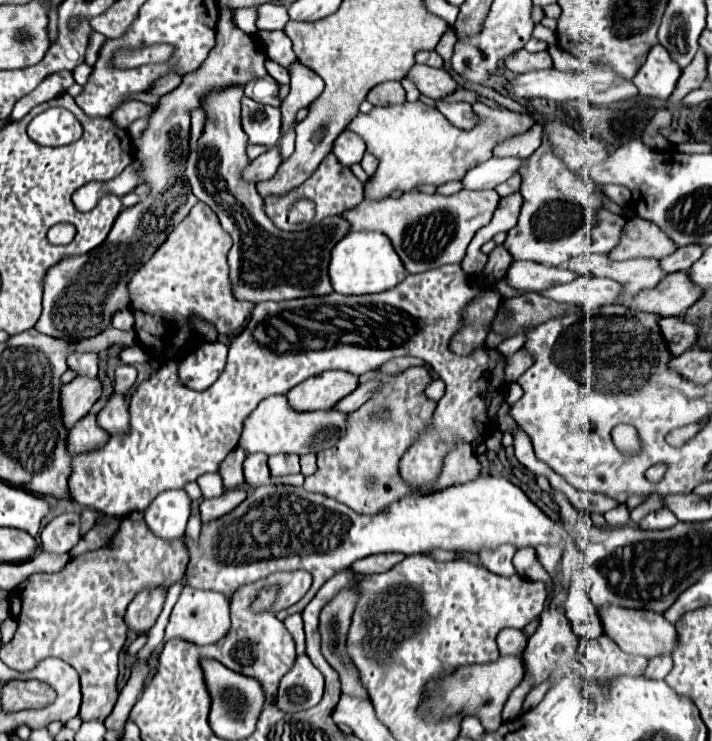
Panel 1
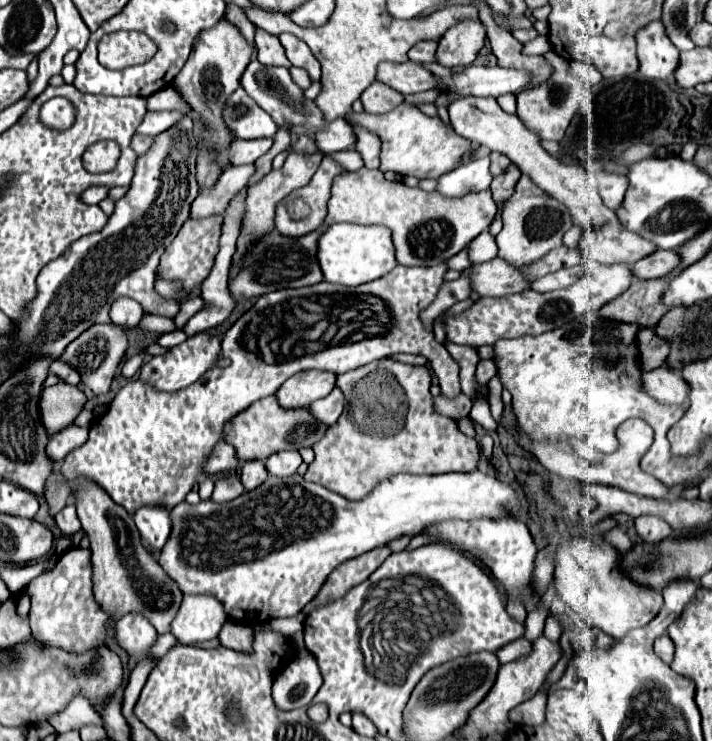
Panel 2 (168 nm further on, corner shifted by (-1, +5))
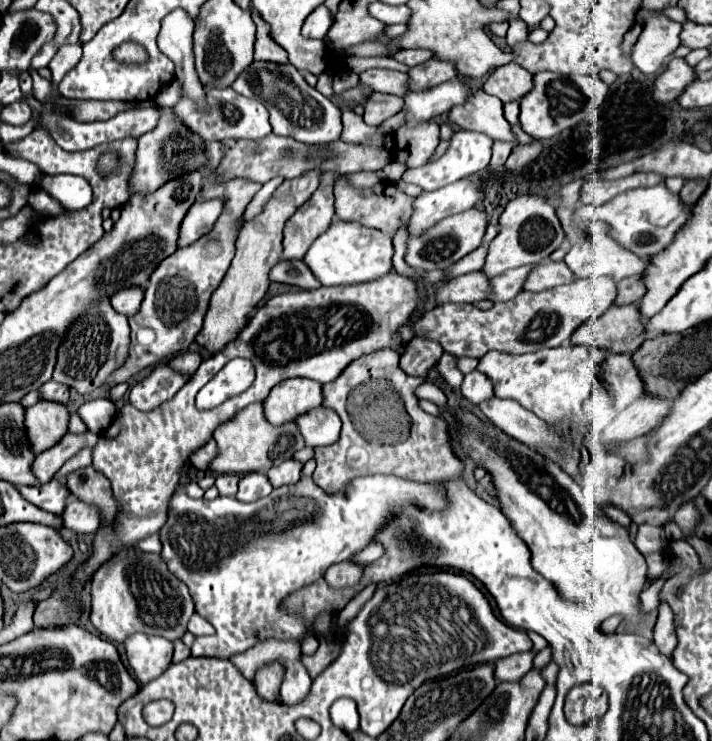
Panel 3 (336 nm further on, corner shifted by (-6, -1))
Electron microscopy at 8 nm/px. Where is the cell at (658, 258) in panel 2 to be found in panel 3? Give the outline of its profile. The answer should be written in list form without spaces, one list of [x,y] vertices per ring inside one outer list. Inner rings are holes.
[[[642,274],[620,280],[618,288],[620,288],[620,296],[616,298],[616,304],[630,304],[630,302],[638,304],[642,296],[646,294],[646,284],[644,284]]]

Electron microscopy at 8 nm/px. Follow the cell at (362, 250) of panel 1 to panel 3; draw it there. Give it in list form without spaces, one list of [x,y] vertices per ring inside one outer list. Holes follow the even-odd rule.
[[[334,220],[330,228],[314,240],[304,262],[312,274],[322,282],[322,286],[346,286],[378,280],[392,270],[392,238],[380,230],[364,228],[360,224],[344,224]]]

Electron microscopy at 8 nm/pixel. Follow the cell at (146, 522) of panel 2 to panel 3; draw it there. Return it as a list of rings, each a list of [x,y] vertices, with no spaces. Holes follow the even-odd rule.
[[[152,534],[152,536],[146,536],[138,542],[138,548],[144,550],[144,552],[156,552],[160,554],[162,550],[162,542],[160,542],[160,534]]]

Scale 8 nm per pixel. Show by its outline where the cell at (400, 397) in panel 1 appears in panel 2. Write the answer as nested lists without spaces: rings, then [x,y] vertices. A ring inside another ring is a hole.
[[[381,358],[337,376],[337,388],[345,394],[347,406],[325,438],[313,446],[315,460],[305,480],[325,486],[349,500],[365,498],[375,484],[399,474],[445,474],[471,472],[479,462],[479,442],[465,436],[453,418],[433,410],[429,394],[431,374],[427,366],[409,366],[393,358]],[[361,430],[399,430],[393,436],[373,436]]]

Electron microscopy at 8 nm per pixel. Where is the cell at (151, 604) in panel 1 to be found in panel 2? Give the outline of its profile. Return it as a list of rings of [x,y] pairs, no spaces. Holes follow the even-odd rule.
[[[127,614],[115,622],[115,636],[125,652],[129,652],[135,662],[147,658],[151,644],[157,642],[157,630],[141,614]]]

